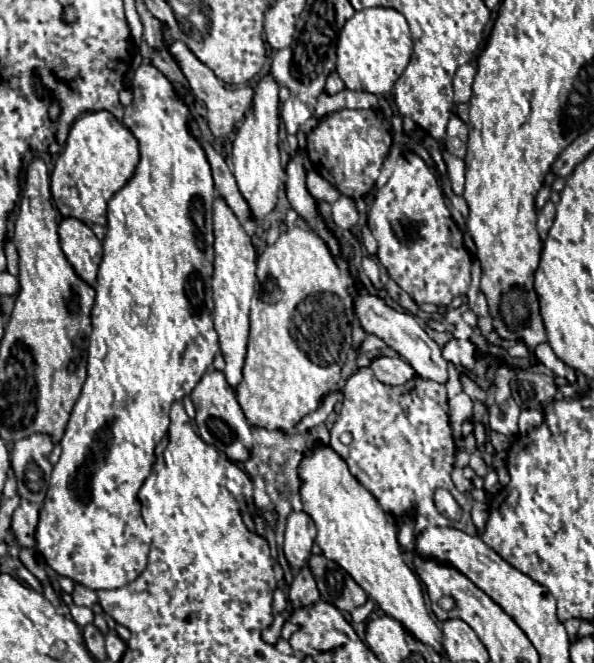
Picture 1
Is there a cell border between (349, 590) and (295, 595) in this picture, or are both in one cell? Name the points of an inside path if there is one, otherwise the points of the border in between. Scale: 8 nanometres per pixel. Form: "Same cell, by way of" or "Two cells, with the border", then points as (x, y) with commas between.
Two cells, with the border (308, 564), (309, 569), (312, 570), (313, 575), (315, 576), (316, 584), (318, 585), (318, 590), (320, 590), (320, 594), (322, 595), (322, 600)

